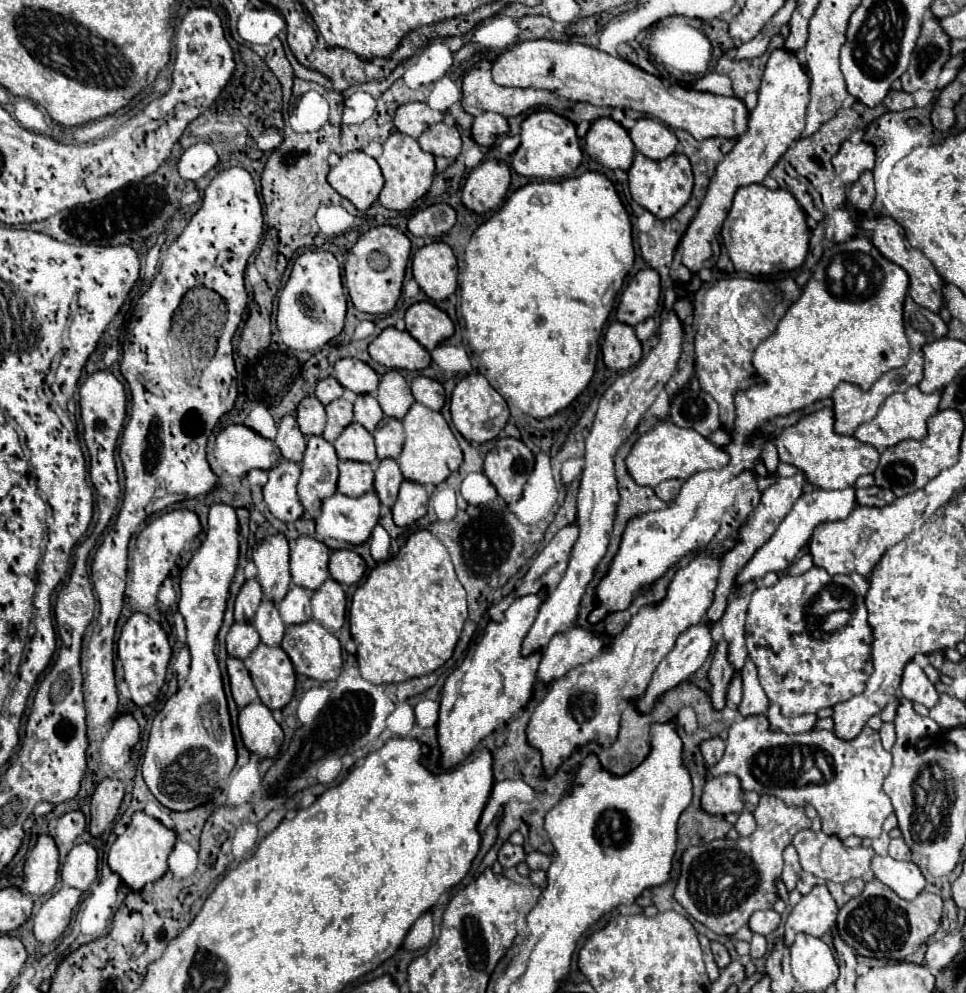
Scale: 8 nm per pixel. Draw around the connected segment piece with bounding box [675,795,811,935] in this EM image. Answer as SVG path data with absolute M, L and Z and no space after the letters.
M761 795L755 821L757 829L749 837L739 837L737 841L715 839L705 845L687 847L679 861L681 871L675 885L675 899L695 921L719 935L731 935L747 925L753 911L773 907L777 901L773 879L783 869L781 853L797 831L811 827L811 819L803 807L785 805L785 801L771 795Z

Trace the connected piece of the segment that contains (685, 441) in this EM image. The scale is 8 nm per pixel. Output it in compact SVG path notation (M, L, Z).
M671 421L657 423L653 429L639 435L639 439L635 441L633 449L625 459L629 475L637 485L643 485L643 487L655 487L661 481L673 479L673 477L687 479L693 473L705 471L705 469L723 469L727 463L729 463L729 455L723 449L711 445L695 429L681 429Z

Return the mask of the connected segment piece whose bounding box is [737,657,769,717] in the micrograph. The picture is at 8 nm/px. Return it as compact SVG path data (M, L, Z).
M747 657L745 665L741 669L741 675L743 675L743 699L737 705L737 713L741 717L765 713L767 705L769 705L769 699L767 699L765 691L759 685L757 669L755 669L755 663L751 661L751 657Z

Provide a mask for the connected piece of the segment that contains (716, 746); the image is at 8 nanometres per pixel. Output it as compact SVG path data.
M707 739L707 741L703 741L699 745L699 749L701 749L707 765L713 765L713 763L717 763L721 759L725 743L723 743L723 739Z

